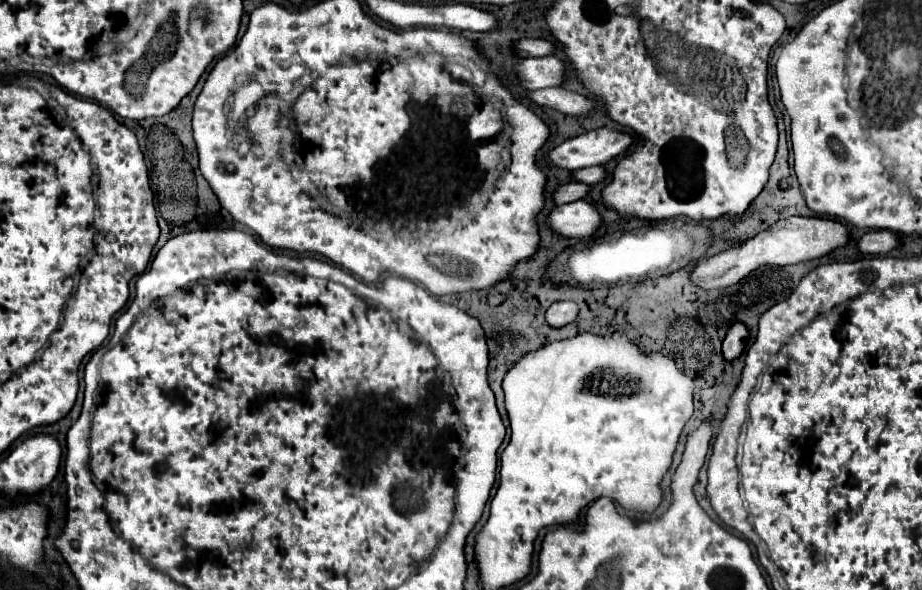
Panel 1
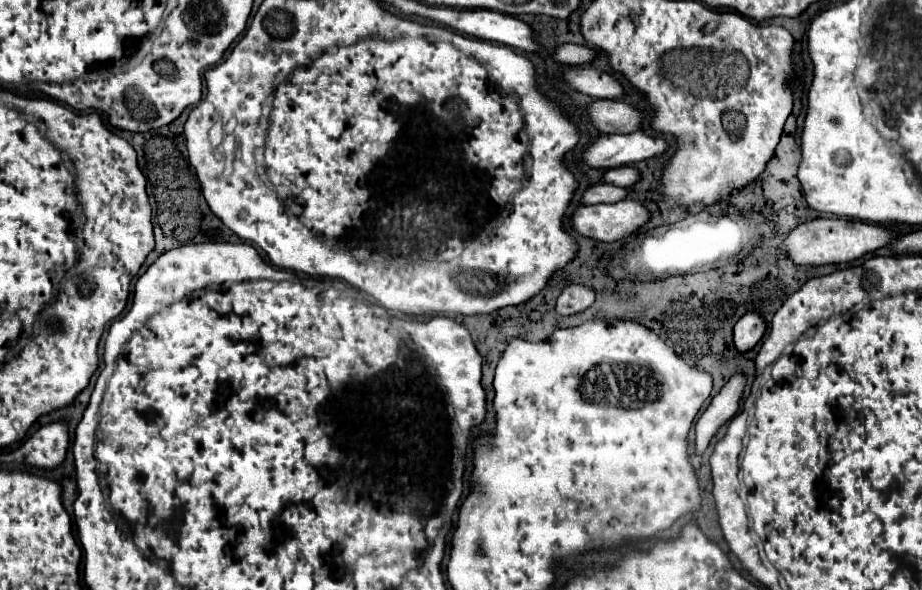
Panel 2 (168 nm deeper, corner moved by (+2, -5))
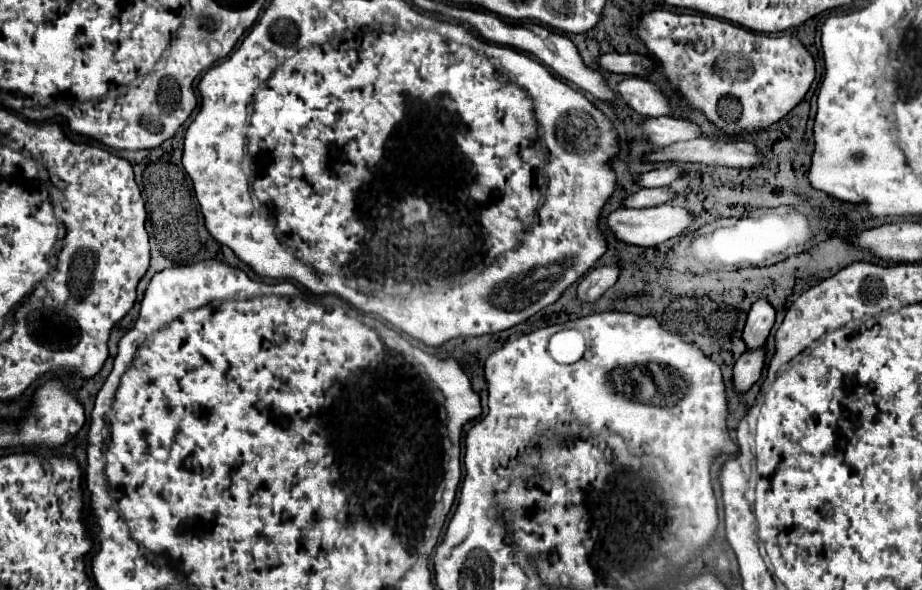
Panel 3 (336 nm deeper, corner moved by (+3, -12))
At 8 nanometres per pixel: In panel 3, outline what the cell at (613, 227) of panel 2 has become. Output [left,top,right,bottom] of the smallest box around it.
[606,204,692,246]

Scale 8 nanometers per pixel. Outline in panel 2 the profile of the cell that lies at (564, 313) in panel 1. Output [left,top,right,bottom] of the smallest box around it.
[557,285,595,315]

